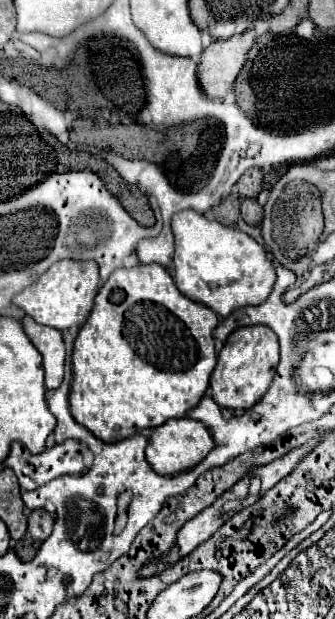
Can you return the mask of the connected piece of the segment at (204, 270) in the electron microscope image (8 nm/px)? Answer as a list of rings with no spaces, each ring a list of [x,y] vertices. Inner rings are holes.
[[[181,210],[173,216],[175,234],[175,284],[183,296],[193,302],[203,302],[221,318],[227,318],[235,308],[257,306],[267,300],[275,284],[275,268],[267,252],[251,236],[237,228],[207,220],[195,210]]]

